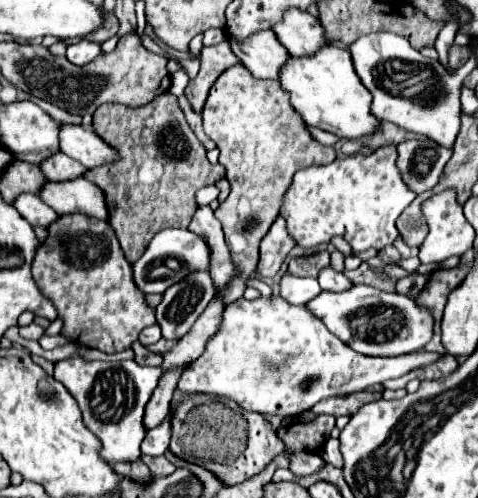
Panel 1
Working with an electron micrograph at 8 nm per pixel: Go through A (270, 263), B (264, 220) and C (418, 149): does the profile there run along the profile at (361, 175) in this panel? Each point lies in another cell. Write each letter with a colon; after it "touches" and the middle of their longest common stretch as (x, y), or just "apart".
A: touches (287, 228)
B: touches (293, 177)
C: touches (402, 174)

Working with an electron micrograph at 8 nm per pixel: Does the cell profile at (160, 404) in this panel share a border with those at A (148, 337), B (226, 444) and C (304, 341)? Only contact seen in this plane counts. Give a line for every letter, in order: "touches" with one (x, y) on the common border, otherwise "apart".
A: apart
B: touches (170, 402)
C: touches (178, 379)

